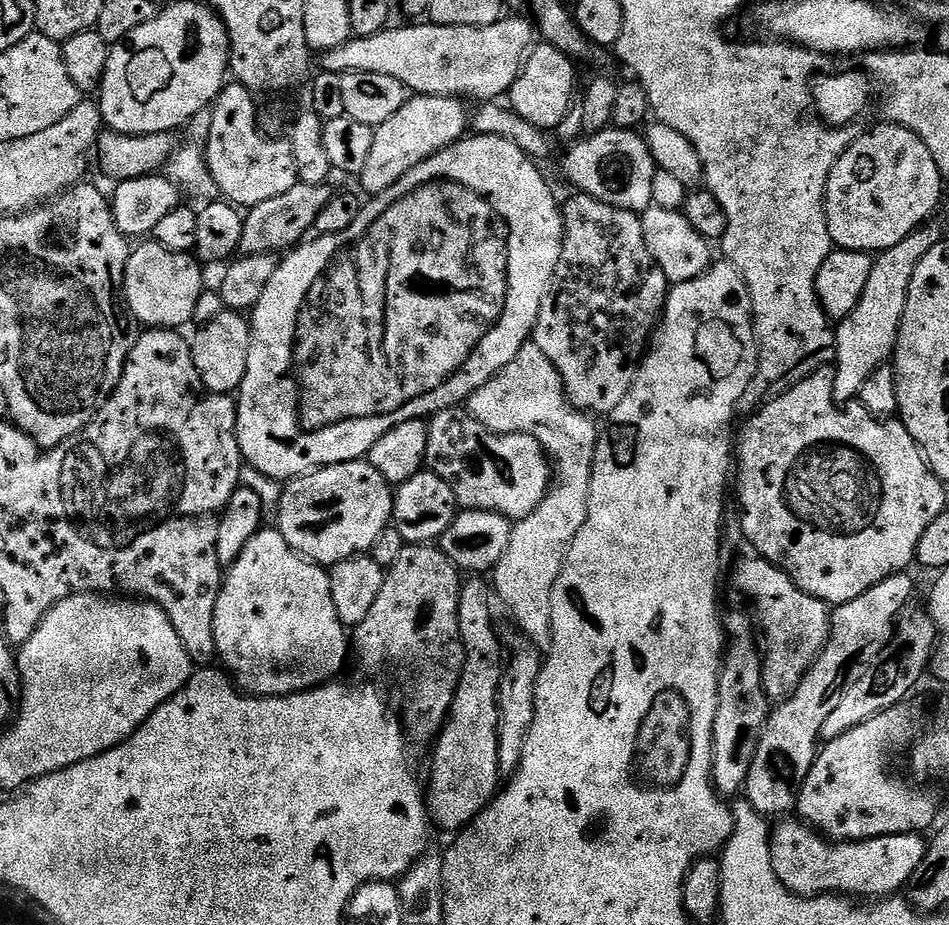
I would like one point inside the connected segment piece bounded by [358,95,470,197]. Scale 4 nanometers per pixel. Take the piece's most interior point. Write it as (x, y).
(426, 124)

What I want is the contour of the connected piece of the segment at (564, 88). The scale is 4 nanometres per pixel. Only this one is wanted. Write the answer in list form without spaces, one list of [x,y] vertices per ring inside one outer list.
[[[537,43],[524,57],[524,66],[510,93],[510,107],[535,128],[554,130],[572,109],[576,92],[576,68],[572,57],[554,46]]]

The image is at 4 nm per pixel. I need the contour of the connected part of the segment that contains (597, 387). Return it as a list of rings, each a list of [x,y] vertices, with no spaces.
[[[572,194],[568,201],[563,201],[562,211],[564,240],[560,244],[561,254],[558,258],[558,266],[554,270],[550,298],[542,302],[542,310],[536,319],[536,328],[532,331],[531,339],[538,346],[538,350],[542,350],[542,354],[546,354],[546,358],[550,358],[550,362],[554,364],[554,370],[558,372],[564,383],[564,392],[568,395],[568,401],[575,408],[589,414],[597,414],[596,412],[607,414],[614,410],[614,406],[618,406],[618,402],[622,402],[622,398],[626,398],[634,382],[636,370],[640,366],[640,361],[650,343],[650,337],[663,313],[664,304],[668,301],[670,285],[666,274],[662,274],[662,270],[658,270],[658,266],[652,261],[650,250],[646,250],[646,242],[642,238],[642,222],[637,213],[606,206],[606,202],[598,202],[583,194]]]

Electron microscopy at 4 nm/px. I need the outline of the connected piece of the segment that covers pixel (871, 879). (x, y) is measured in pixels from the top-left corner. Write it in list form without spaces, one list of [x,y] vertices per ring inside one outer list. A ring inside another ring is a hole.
[[[784,818],[771,829],[772,865],[778,882],[796,896],[839,894],[849,898],[892,898],[918,870],[926,851],[920,834],[894,834],[873,840],[833,842],[796,818]]]

